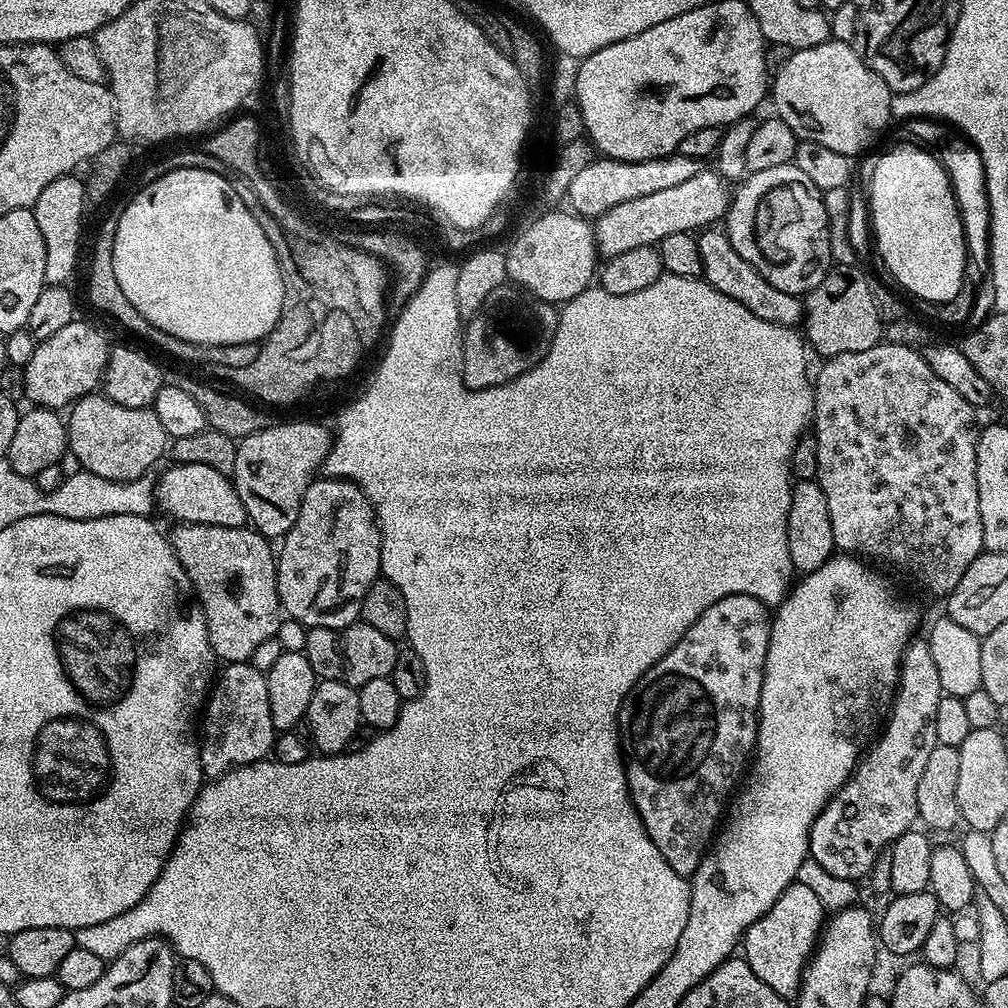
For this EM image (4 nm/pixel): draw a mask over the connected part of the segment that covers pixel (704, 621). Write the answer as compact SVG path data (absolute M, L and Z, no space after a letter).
M747 592L727 596L718 602L714 602L714 606L706 609L688 627L686 634L682 634L682 638L669 652L654 666L650 666L650 670L646 670L644 677L634 685L632 693L628 695L628 699L620 708L618 717L620 747L624 758L624 771L628 773L628 790L632 793L632 805L636 807L636 813L642 818L654 846L658 846L658 850L662 853L662 858L666 858L666 862L670 862L674 874L679 876L691 878L698 870L704 853L708 851L713 843L714 833L725 815L726 805L749 767L750 757L753 755L756 746L756 718L760 710L760 691L762 690L764 663L766 662L766 650L768 649L769 627L769 609L758 598L749 596Z

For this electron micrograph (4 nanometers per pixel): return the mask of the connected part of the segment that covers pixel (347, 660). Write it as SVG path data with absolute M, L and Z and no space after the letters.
M357 622L345 628L310 628L302 651L308 657L314 674L320 680L337 680L360 689L370 678L391 677L398 651L397 641L391 636L374 630L374 626Z

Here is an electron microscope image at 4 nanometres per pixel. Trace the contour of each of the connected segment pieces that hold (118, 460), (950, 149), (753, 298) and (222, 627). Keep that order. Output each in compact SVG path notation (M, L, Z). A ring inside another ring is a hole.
M103 394L86 395L71 405L67 413L68 436L64 433L64 420L60 417L63 415L59 411L39 406L29 409L21 415L6 457L8 465L23 476L35 478L38 470L60 464L64 447L68 444L83 471L111 480L137 480L139 476L147 476L153 471L152 467L159 462L163 452L165 455L170 444L168 433L151 407L118 406L118 402Z
M931 118L907 121L909 128L917 141L925 145L936 144L935 155L940 165L946 170L948 181L952 184L952 193L956 195L956 205L960 211L960 221L964 227L964 247L967 259L976 268L987 269L990 264L990 237L992 235L992 211L988 201L988 183L982 166L982 158L976 147L963 135L954 134L949 125Z
M716 230L701 231L698 236L704 263L703 279L711 284L714 290L718 290L720 295L734 298L734 302L746 306L746 310L762 318L762 322L774 322L783 328L796 328L804 319L801 297L792 296L789 292L770 286L770 282L766 282L766 278L762 278L762 274L758 274L758 270L754 270L750 262L742 259L738 250L734 250L734 246L723 231L712 231Z
M180 522L175 527L170 532L170 543L191 587L196 587L195 599L204 613L213 657L230 664L251 661L259 644L281 631L282 609L276 589L277 557L274 548L268 545L271 544L269 537L255 530L237 530L209 524ZM235 580L240 580L240 592L232 589Z

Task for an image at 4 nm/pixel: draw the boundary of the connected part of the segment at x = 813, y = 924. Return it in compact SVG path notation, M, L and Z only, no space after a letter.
M793 882L791 886L780 895L778 902L770 906L770 910L758 922L754 922L747 928L742 937L742 959L748 963L750 970L770 986L779 996L795 997L800 991L800 982L803 978L804 969L812 959L817 943L821 937L826 923L826 909L822 902L818 902L815 894L807 888Z

